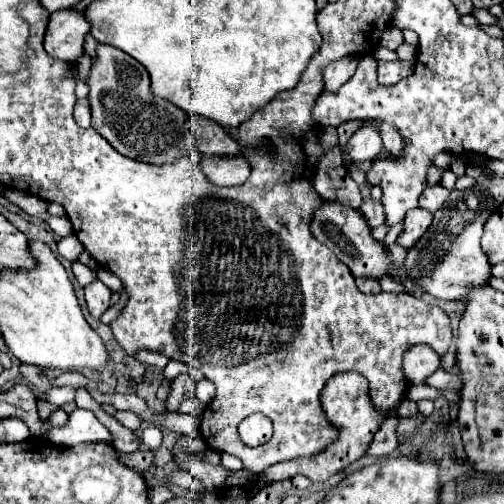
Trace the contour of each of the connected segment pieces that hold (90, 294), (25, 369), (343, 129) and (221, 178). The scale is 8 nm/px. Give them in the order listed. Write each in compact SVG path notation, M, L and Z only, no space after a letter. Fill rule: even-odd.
M94 281L92 285L88 285L84 289L86 305L88 305L88 311L92 313L92 317L100 319L104 315L104 311L110 307L110 295L112 295L112 291L102 281Z
M20 363L20 373L24 375L26 381L30 381L30 383L34 383L38 387L38 391L40 391L40 399L38 399L40 407L48 407L46 391L48 391L50 379L46 377L46 373L40 367L36 367L36 365L24 365L24 363Z
M354 119L354 121L348 121L348 123L342 123L340 127L338 127L338 135L340 135L340 147L352 137L352 133L356 131L356 129L360 129L364 125L364 121L360 121L360 119Z
M202 155L200 157L202 173L214 185L242 185L250 175L250 165L242 155Z

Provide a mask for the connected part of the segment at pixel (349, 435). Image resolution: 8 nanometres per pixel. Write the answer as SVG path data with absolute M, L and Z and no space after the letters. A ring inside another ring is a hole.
M336 373L336 377L332 377L332 381L328 381L328 385L324 387L322 405L324 405L324 411L328 413L330 421L334 425L340 425L338 441L334 441L324 453L320 453L320 457L304 457L298 461L284 461L284 465L274 465L272 469L266 469L264 473L260 473L260 479L258 479L260 489L266 487L268 483L292 478L297 474L306 475L316 485L324 483L330 475L342 471L344 467L348 467L350 463L354 463L366 455L366 451L372 443L372 435L380 429L382 421L386 419L386 417L376 417L376 413L372 413L372 403L368 397L368 381L360 373Z

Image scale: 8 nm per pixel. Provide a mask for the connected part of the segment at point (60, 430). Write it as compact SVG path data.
M74 409L64 427L50 427L48 437L52 443L78 445L78 443L112 443L110 431L88 409Z

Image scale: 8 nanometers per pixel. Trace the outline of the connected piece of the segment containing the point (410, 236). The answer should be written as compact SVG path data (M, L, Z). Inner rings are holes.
M416 207L416 209L410 209L406 219L404 219L404 231L398 235L398 243L406 249L410 249L412 245L416 245L416 241L426 233L426 229L430 227L432 223L432 213L422 209L422 207Z

